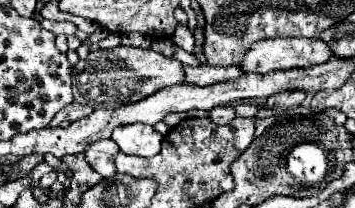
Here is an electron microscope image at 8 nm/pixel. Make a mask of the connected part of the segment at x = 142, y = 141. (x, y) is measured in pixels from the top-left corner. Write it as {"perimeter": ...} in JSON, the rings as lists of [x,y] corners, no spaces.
{"perimeter":[[[143,123],[127,125],[115,129],[113,137],[119,145],[119,149],[127,155],[139,155],[139,157],[153,157],[161,151],[163,135],[155,131],[155,127],[147,127]]]}

